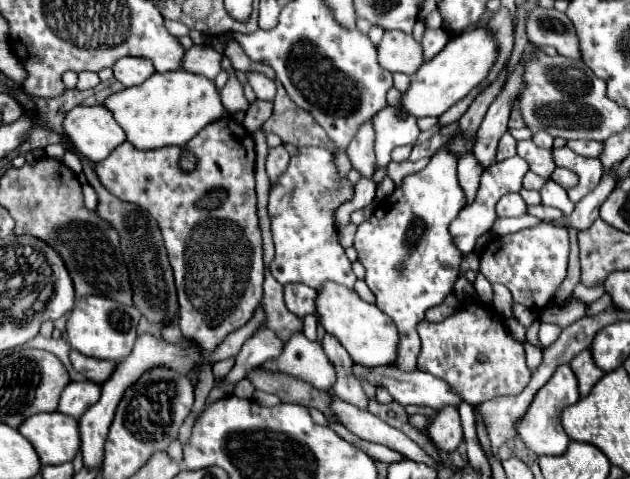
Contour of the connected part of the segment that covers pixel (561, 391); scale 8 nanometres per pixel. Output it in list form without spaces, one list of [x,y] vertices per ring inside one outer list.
[[[560,365],[556,369],[556,373],[552,375],[552,379],[536,393],[528,413],[522,417],[522,421],[518,423],[518,435],[524,439],[524,443],[536,453],[536,455],[562,455],[568,449],[570,437],[566,435],[566,431],[562,429],[560,423],[560,413],[562,409],[566,409],[568,405],[576,403],[580,399],[578,395],[578,381],[576,375],[572,373],[572,369],[568,365]]]

